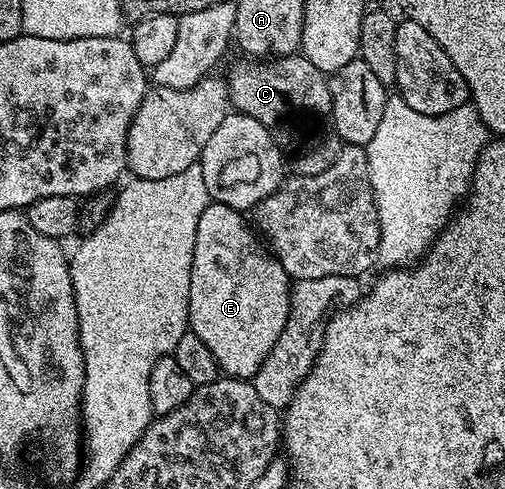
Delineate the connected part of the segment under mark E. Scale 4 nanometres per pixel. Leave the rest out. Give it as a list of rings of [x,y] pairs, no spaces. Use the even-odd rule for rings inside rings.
[[[210,202],[198,218],[188,327],[206,342],[225,377],[251,381],[286,326],[292,284],[282,262],[240,216],[237,209]]]

